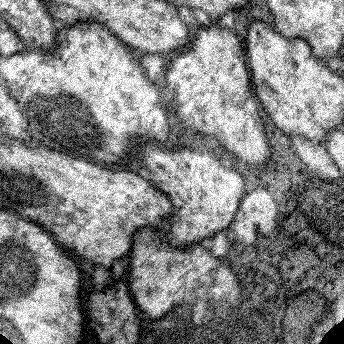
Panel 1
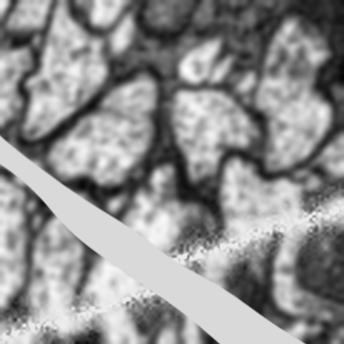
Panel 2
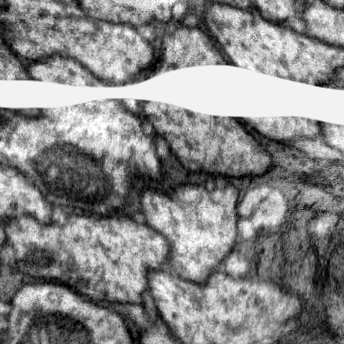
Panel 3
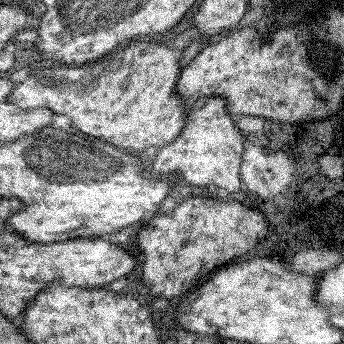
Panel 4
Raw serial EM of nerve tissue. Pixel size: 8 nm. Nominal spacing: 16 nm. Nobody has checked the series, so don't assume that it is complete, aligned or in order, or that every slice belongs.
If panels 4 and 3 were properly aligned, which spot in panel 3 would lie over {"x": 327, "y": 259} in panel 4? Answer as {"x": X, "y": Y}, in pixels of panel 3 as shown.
{"x": 335, "y": 155}

